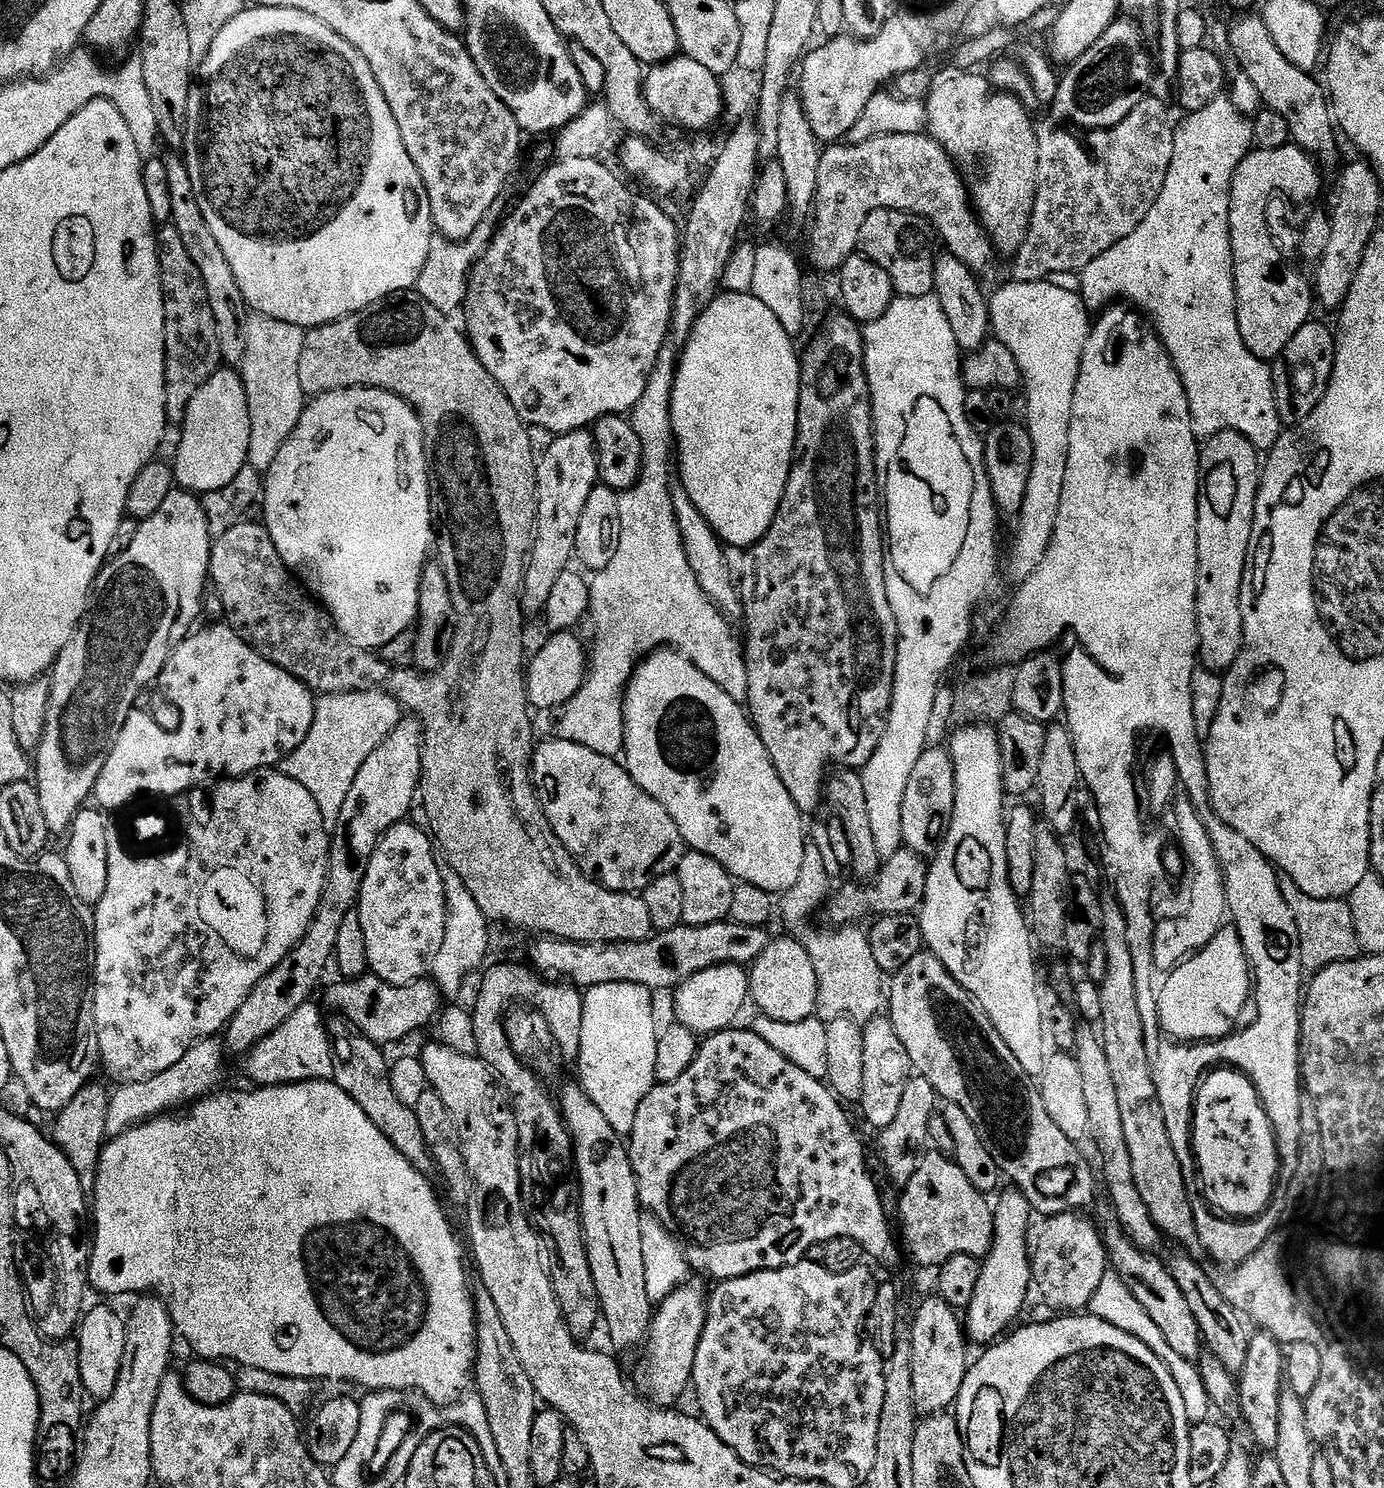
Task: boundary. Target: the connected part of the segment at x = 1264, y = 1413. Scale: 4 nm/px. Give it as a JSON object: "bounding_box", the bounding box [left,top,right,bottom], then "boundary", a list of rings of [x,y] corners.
{"bounding_box":[1238,1334,1285,1450],"boundary":[[[1256,1334],[1249,1339],[1246,1366],[1238,1373],[1240,1389],[1240,1416],[1248,1423],[1260,1450],[1275,1449],[1278,1442],[1278,1402],[1285,1387],[1284,1348],[1280,1341],[1267,1334]]]}

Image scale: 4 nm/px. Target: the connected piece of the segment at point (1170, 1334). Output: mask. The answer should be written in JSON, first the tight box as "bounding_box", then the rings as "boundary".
{"bounding_box":[1106,1222,1202,1362],"boundary":[[[1112,1222],[1108,1232],[1112,1237],[1107,1237],[1106,1247],[1111,1267],[1130,1286],[1133,1297],[1142,1302],[1142,1310],[1154,1318],[1158,1330],[1162,1330],[1162,1338],[1170,1342],[1182,1358],[1196,1362],[1202,1355],[1202,1337],[1200,1327],[1190,1310],[1190,1302],[1182,1298],[1182,1290],[1178,1290],[1178,1282],[1168,1273],[1167,1263],[1163,1259],[1159,1260],[1159,1255],[1143,1252],[1142,1249],[1132,1240],[1124,1235],[1119,1223]]]}

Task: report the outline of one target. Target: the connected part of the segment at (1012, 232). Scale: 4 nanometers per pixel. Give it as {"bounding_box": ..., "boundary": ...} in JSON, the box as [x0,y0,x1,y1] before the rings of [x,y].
{"bounding_box":[926,71,1040,254],"boundary":[[[961,71],[959,74],[949,74],[945,80],[942,78],[937,79],[933,86],[928,89],[926,97],[926,132],[932,139],[944,145],[944,149],[948,151],[948,155],[952,157],[953,161],[959,162],[961,165],[972,164],[976,160],[976,156],[980,156],[980,177],[976,182],[972,182],[970,186],[971,201],[974,205],[974,211],[980,221],[983,224],[985,230],[992,238],[992,243],[997,249],[1000,248],[1004,252],[1009,254],[1015,253],[1019,249],[1020,245],[1028,239],[1028,229],[1032,227],[1032,211],[1036,208],[1036,198],[1038,195],[1038,181],[1040,178],[1040,141],[1038,139],[1037,125],[1032,125],[1033,114],[1027,107],[1025,107],[1022,100],[1012,92],[1008,90],[997,90],[998,92],[992,92],[992,84],[984,76],[978,75],[975,71]]]}

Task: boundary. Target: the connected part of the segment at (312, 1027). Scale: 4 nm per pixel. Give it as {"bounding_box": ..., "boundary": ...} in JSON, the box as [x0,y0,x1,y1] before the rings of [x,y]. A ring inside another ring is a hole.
{"bounding_box":[247,1002,336,1086],"boundary":[[[316,1002],[298,1006],[274,1034],[262,1038],[247,1053],[248,1076],[256,1086],[297,1084],[303,1080],[332,1080],[336,1075],[336,1054],[324,1016]]]}

